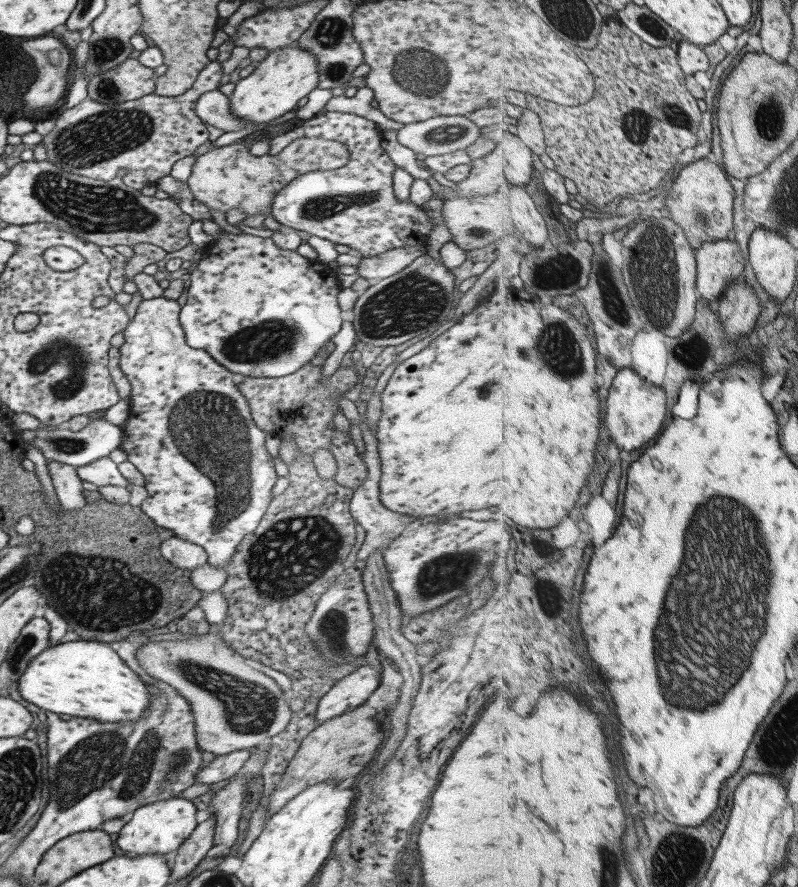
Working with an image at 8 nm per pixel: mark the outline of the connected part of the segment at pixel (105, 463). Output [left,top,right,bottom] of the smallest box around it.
[75,456,128,489]

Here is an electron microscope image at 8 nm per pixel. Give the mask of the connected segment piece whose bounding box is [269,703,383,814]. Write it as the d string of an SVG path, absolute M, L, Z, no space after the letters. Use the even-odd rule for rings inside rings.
M361 703L357 708L344 712L335 718L319 723L308 732L287 765L285 773L269 797L269 814L277 812L293 795L299 794L308 786L316 785L325 779L333 779L336 784L355 776L369 764L383 735L379 730L381 714Z

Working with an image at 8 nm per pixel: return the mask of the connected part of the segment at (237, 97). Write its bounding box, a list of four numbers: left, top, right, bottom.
[228,43,318,127]

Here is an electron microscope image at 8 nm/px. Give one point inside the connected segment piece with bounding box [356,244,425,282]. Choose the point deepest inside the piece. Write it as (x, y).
(372, 268)

